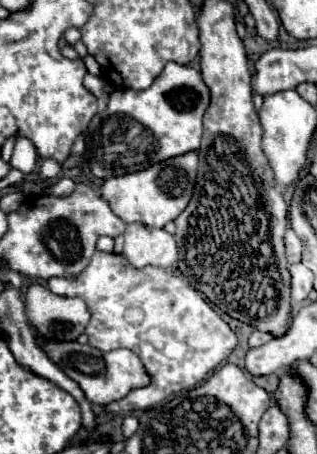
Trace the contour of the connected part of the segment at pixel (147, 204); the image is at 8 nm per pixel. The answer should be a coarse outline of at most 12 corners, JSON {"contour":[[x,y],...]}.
{"contour":[[197,151],[109,177],[125,223],[163,227],[193,195]]}

